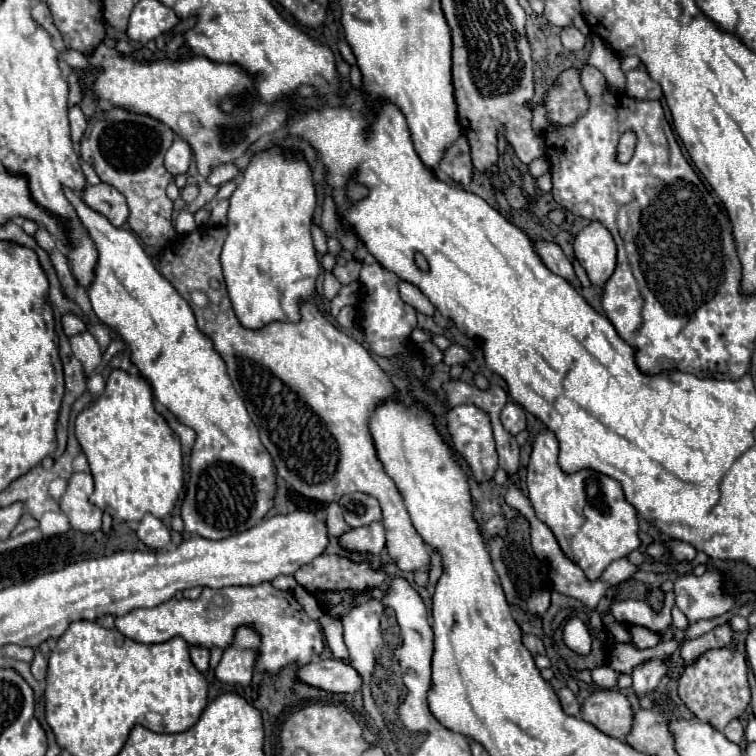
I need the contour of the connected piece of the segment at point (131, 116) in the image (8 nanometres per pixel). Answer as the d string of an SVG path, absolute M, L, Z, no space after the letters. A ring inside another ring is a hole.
M115 107L91 117L79 143L79 155L83 161L95 169L103 183L113 185L127 199L131 211L129 227L143 239L145 245L161 249L177 239L171 225L173 203L165 195L165 187L173 181L173 175L167 173L163 165L163 157L173 141L175 133L161 121Z

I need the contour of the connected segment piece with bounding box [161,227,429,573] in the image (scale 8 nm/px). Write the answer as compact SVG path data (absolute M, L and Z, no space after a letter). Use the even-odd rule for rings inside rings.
M201 227L199 235L197 233L185 235L179 243L171 245L169 251L161 253L161 275L169 279L169 283L189 303L197 317L199 331L213 341L215 351L225 361L233 387L245 401L245 407L255 427L259 429L261 441L275 463L277 475L283 477L301 495L323 503L339 501L343 495L355 491L375 497L383 509L383 527L387 531L387 551L391 559L397 563L401 571L411 571L411 573L427 571L429 549L423 537L415 531L397 485L385 473L369 431L369 419L377 409L377 405L399 399L395 385L361 343L347 337L341 329L329 323L321 315L317 305L309 301L301 305L301 321L297 323L275 321L257 331L249 331L241 327L231 309L231 301L225 291L225 281L219 263L219 253L225 237L227 237L225 227L217 227L213 231ZM213 281L217 283L217 287L211 285Z

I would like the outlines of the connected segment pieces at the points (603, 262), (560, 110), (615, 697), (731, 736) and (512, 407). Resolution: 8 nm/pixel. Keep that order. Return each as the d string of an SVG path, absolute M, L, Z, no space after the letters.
M593 221L577 233L573 249L591 283L603 287L615 269L615 241L611 233Z
M567 69L559 75L545 101L549 121L557 125L571 125L587 111L587 95L579 85L579 71Z
M597 689L583 701L581 717L605 735L623 739L631 731L633 709L619 689Z
M735 719L735 721L731 721L727 727L725 727L725 737L729 739L729 741L733 741L733 743L741 743L741 739L743 739L743 725L739 723L739 719Z
M509 401L509 403L503 407L503 411L501 411L501 423L503 423L503 427L505 427L511 435L521 433L521 431L525 429L525 425L527 425L523 407L517 405L517 403L513 403L513 401Z

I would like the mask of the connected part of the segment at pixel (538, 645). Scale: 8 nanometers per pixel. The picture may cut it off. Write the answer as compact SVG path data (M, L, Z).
M523 635L523 645L529 649L531 655L543 655L545 653L541 639L537 639L535 635Z

